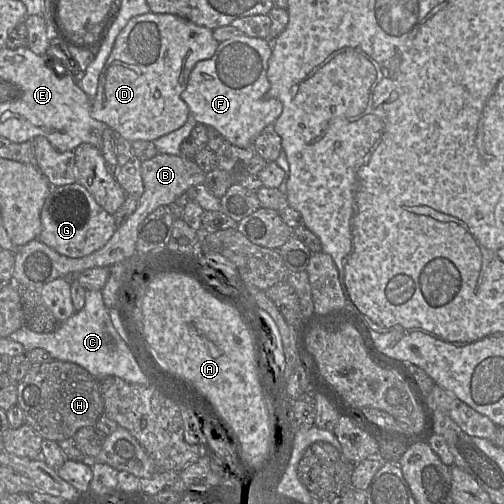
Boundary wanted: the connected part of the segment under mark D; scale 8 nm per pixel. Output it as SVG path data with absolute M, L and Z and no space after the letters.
M149 12L132 17L117 35L99 74L97 93L91 100L91 116L130 142L154 141L179 129L190 114L188 105L181 98L190 73L197 62L210 59L214 55L219 43L213 37L213 30L178 15Z

